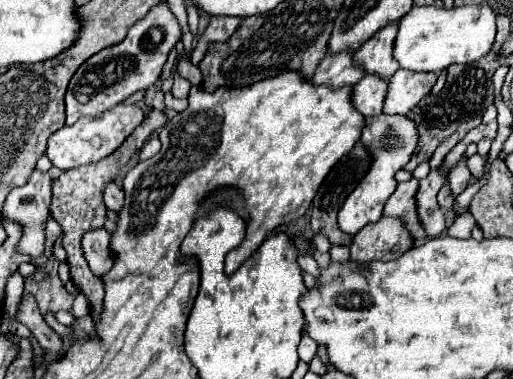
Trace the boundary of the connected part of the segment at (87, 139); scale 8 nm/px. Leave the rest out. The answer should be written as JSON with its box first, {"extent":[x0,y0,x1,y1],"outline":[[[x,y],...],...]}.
{"extent":[46,105,144,171],"outline":[[[116,105],[116,107],[108,109],[104,115],[94,117],[94,119],[80,117],[74,125],[70,125],[70,127],[66,125],[60,131],[56,131],[54,135],[50,135],[46,153],[52,161],[52,165],[62,171],[100,161],[106,155],[114,153],[126,141],[126,137],[142,123],[142,119],[144,119],[144,113],[138,105]]]}

